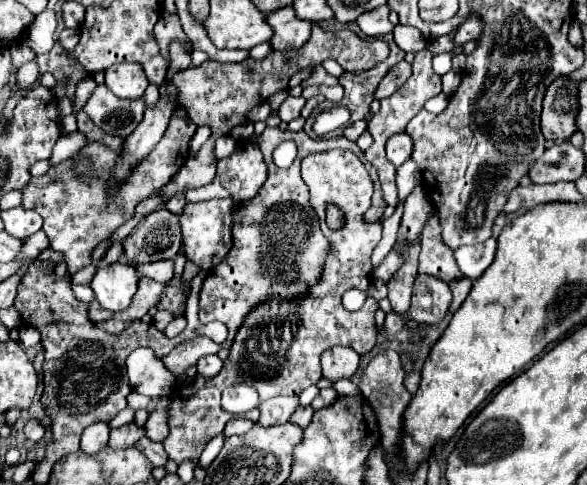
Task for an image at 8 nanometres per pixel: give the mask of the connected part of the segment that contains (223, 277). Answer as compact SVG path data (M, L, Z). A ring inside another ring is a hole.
M265 128L261 136L257 138L261 152L265 156L265 162L269 166L269 178L261 186L261 192L247 202L241 202L241 212L237 212L237 220L233 220L233 248L229 250L229 256L213 268L201 288L201 300L199 300L199 320L220 320L229 330L229 338L222 344L215 344L207 336L197 336L193 340L181 342L175 346L165 358L163 364L173 372L175 376L183 374L189 366L197 364L201 356L217 354L221 348L231 348L233 336L237 334L237 328L241 326L241 320L245 320L245 314L249 314L249 308L253 304L261 304L261 300L295 300L297 296L305 296L309 290L309 284L317 284L321 278L321 264L325 262L325 256L329 254L329 242L325 242L325 236L321 234L321 242L313 238L313 232L319 230L317 214L309 206L309 188L301 178L299 164L301 160L311 152L327 152L331 148L351 150L359 158L365 158L359 146L343 136L335 138L309 138L303 130L301 132L283 132L281 128ZM283 140L295 140L297 142L297 158L291 164L291 168L281 170L273 164L273 148ZM285 236L309 236L309 256L275 256L269 248L269 238L285 238Z

